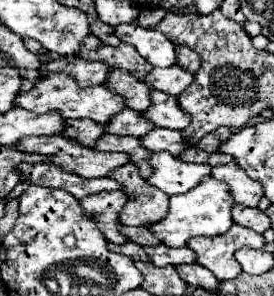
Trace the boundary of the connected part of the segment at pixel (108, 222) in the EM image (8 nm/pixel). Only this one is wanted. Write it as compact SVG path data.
M119 190L119 192L91 194L87 198L81 198L79 204L83 212L97 222L97 228L103 232L107 242L113 242L113 244L125 242L125 238L121 238L119 234L119 222L117 222L117 214L125 204L125 192Z

